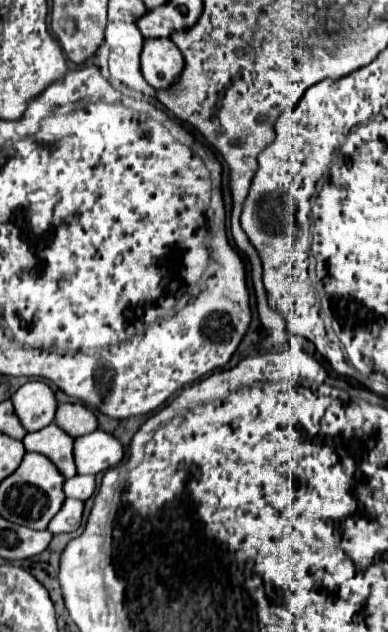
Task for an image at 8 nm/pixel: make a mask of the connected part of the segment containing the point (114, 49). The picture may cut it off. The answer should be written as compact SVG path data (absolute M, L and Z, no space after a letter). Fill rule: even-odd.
M107 23L105 41L111 47L109 71L111 79L131 87L133 91L155 97L155 89L147 85L139 69L139 53L143 45L143 35L133 23Z

